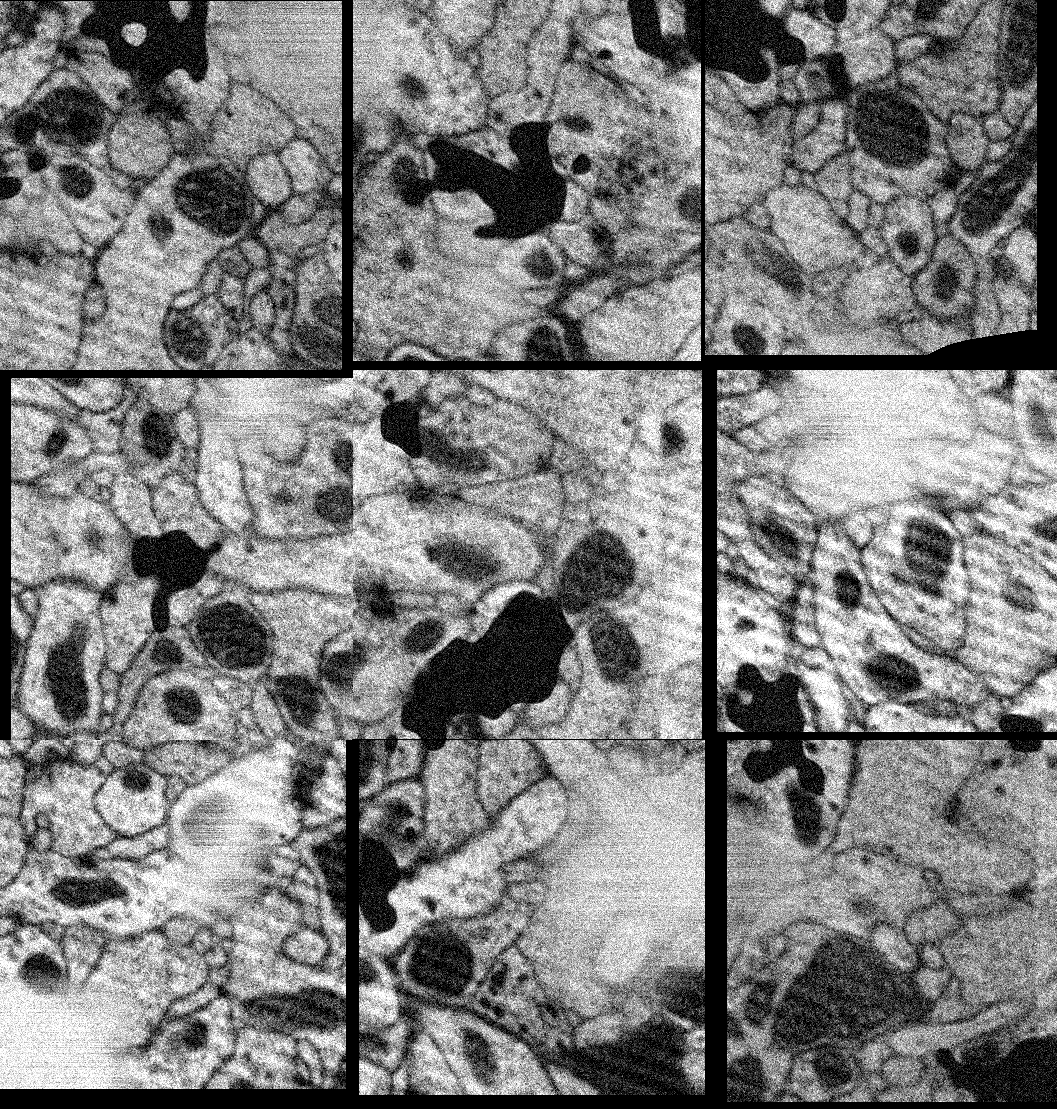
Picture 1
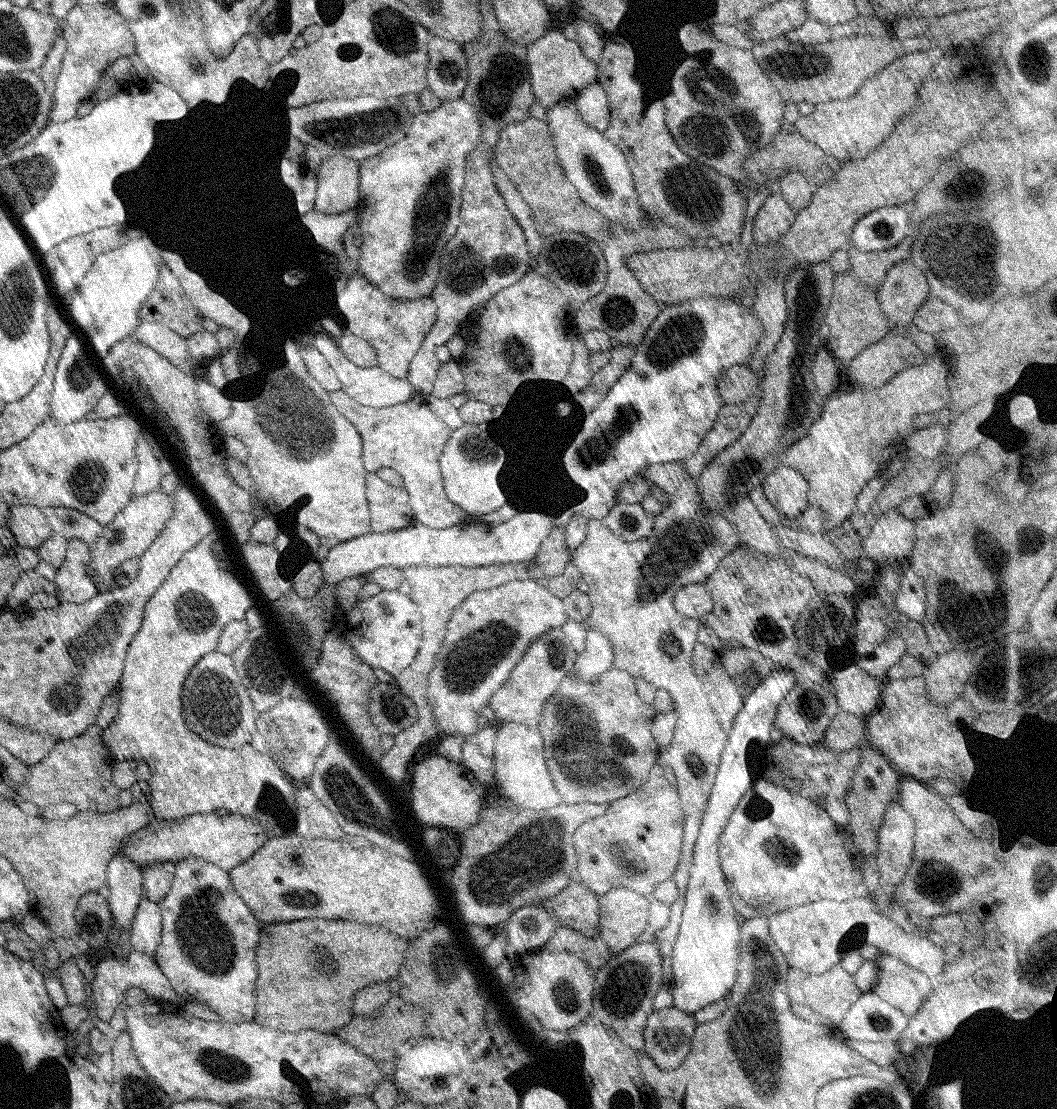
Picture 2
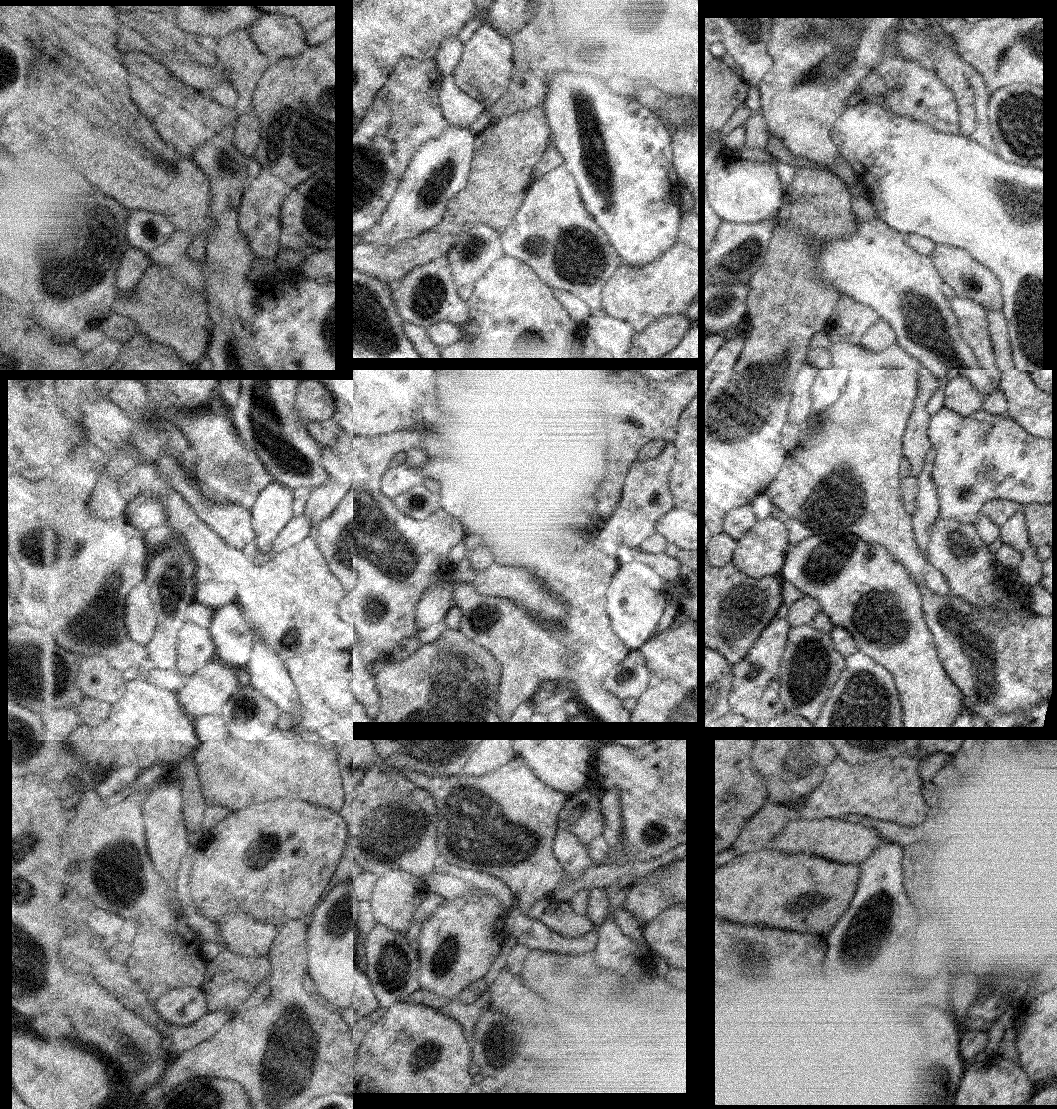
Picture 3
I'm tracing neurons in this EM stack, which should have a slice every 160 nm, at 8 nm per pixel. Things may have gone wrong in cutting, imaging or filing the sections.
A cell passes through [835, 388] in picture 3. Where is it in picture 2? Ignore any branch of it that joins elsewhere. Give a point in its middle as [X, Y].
[308, 461]

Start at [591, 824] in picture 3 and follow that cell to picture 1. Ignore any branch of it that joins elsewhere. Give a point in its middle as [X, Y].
[814, 81]

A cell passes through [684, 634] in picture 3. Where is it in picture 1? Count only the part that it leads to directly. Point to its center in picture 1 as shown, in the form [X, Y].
[332, 331]

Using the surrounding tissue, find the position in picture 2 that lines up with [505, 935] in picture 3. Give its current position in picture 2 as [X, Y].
[505, 968]

